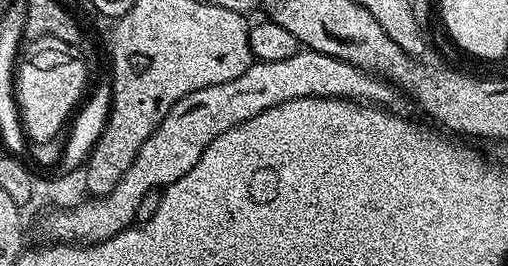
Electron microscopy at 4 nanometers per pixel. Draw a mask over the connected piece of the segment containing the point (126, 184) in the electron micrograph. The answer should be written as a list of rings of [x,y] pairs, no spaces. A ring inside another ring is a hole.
[[[306,48],[289,56],[289,60],[252,61],[251,66],[234,80],[225,80],[225,84],[213,84],[209,88],[189,92],[177,100],[177,104],[169,108],[165,120],[157,124],[153,136],[141,144],[141,152],[137,152],[129,172],[121,176],[113,192],[100,198],[91,196],[76,207],[48,213],[43,230],[51,237],[48,239],[59,244],[90,244],[117,236],[136,221],[135,213],[150,190],[158,191],[181,180],[181,176],[185,176],[185,172],[189,172],[197,160],[201,160],[201,152],[205,152],[205,148],[209,148],[209,144],[213,144],[221,132],[229,132],[229,128],[245,124],[245,120],[253,120],[253,116],[261,116],[261,112],[277,108],[277,104],[302,98],[346,98],[387,108],[392,105],[390,102],[394,100],[395,94],[396,87],[378,74]]]

